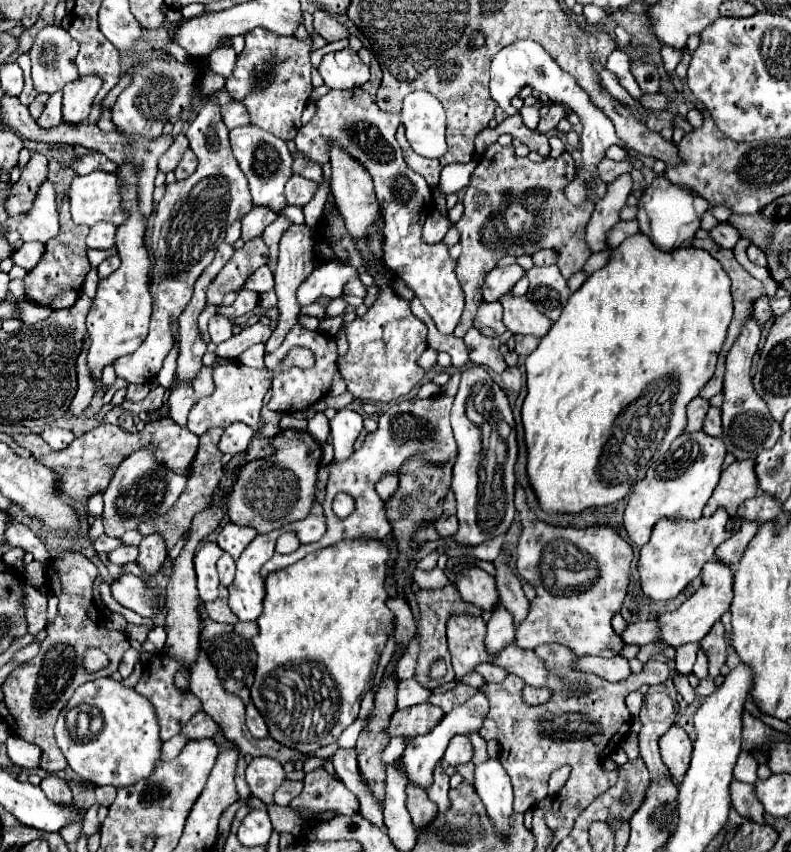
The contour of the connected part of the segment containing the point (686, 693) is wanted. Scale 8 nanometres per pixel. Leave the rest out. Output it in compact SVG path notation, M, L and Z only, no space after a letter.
M677 674L673 682L677 692L688 704L691 704L695 698L695 690L688 682L686 676Z

